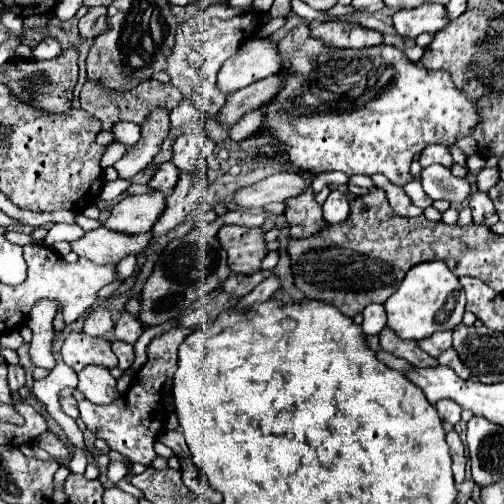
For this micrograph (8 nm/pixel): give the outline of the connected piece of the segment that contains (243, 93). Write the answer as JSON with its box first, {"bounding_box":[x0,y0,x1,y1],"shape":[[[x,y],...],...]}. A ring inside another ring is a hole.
{"bounding_box":[216,74,282,132],"shape":[[[272,74],[272,76],[264,78],[264,80],[258,80],[258,82],[242,88],[242,90],[238,90],[236,94],[232,94],[232,96],[226,100],[222,112],[216,116],[218,124],[220,124],[226,132],[230,132],[230,128],[232,128],[246,112],[250,112],[250,110],[262,106],[264,102],[268,102],[268,100],[278,92],[280,82],[282,82],[282,76],[280,76],[280,74]]]}

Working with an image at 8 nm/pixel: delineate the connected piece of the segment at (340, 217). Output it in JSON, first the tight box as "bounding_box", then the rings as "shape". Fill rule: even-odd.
{"bounding_box":[322,190,350,224],"shape":[[[332,190],[322,208],[324,208],[324,220],[328,224],[340,224],[350,216],[350,202],[346,194],[340,190]]]}

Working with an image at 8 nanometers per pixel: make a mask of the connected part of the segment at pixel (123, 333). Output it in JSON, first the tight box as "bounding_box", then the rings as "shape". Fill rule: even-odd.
{"bounding_box":[114,312,144,344],"shape":[[[122,312],[120,318],[116,320],[116,328],[114,328],[114,336],[116,336],[116,340],[134,344],[134,342],[140,338],[142,332],[144,332],[142,324],[140,324],[130,312]]]}

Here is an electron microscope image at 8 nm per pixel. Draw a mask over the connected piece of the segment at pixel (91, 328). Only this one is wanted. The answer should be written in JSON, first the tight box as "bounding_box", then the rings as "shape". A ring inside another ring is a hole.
{"bounding_box":[84,308,114,338],"shape":[[[96,308],[94,312],[90,312],[90,316],[84,322],[84,332],[96,338],[104,338],[108,332],[112,332],[112,328],[114,328],[114,320],[110,310],[106,308]]]}

